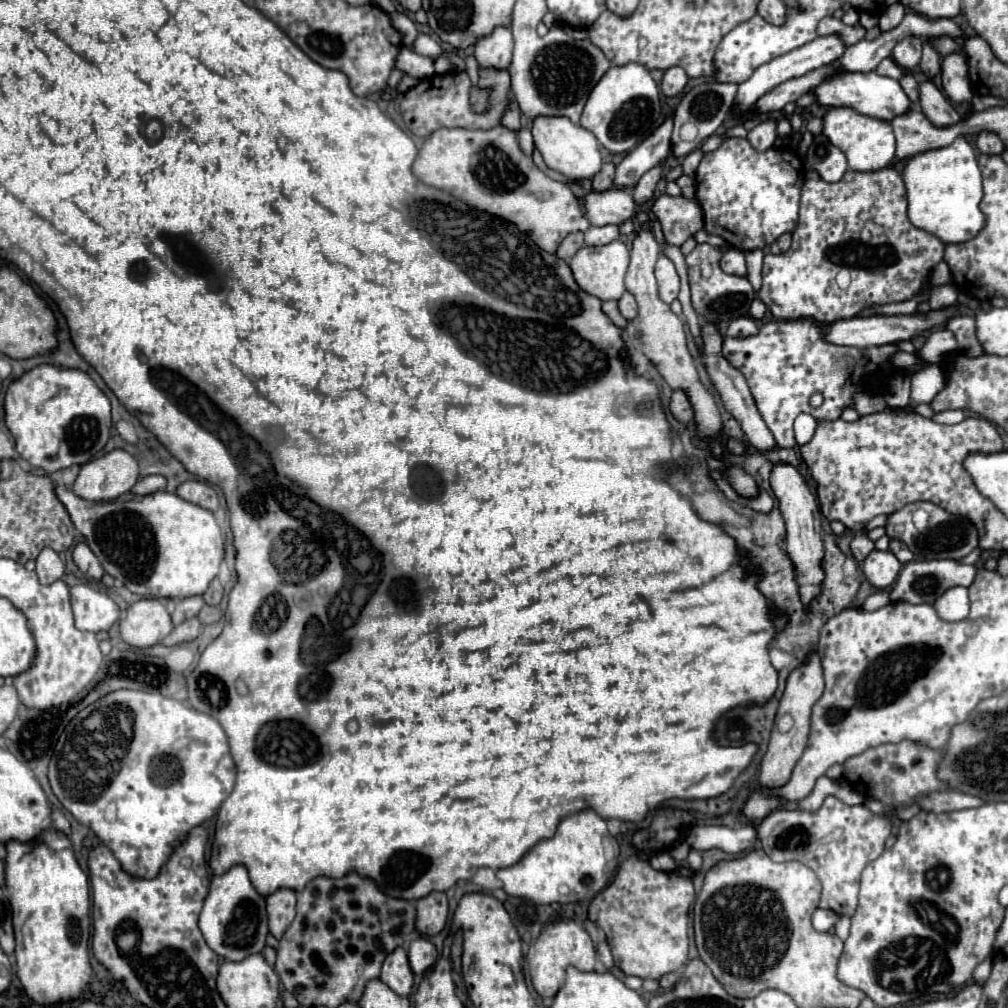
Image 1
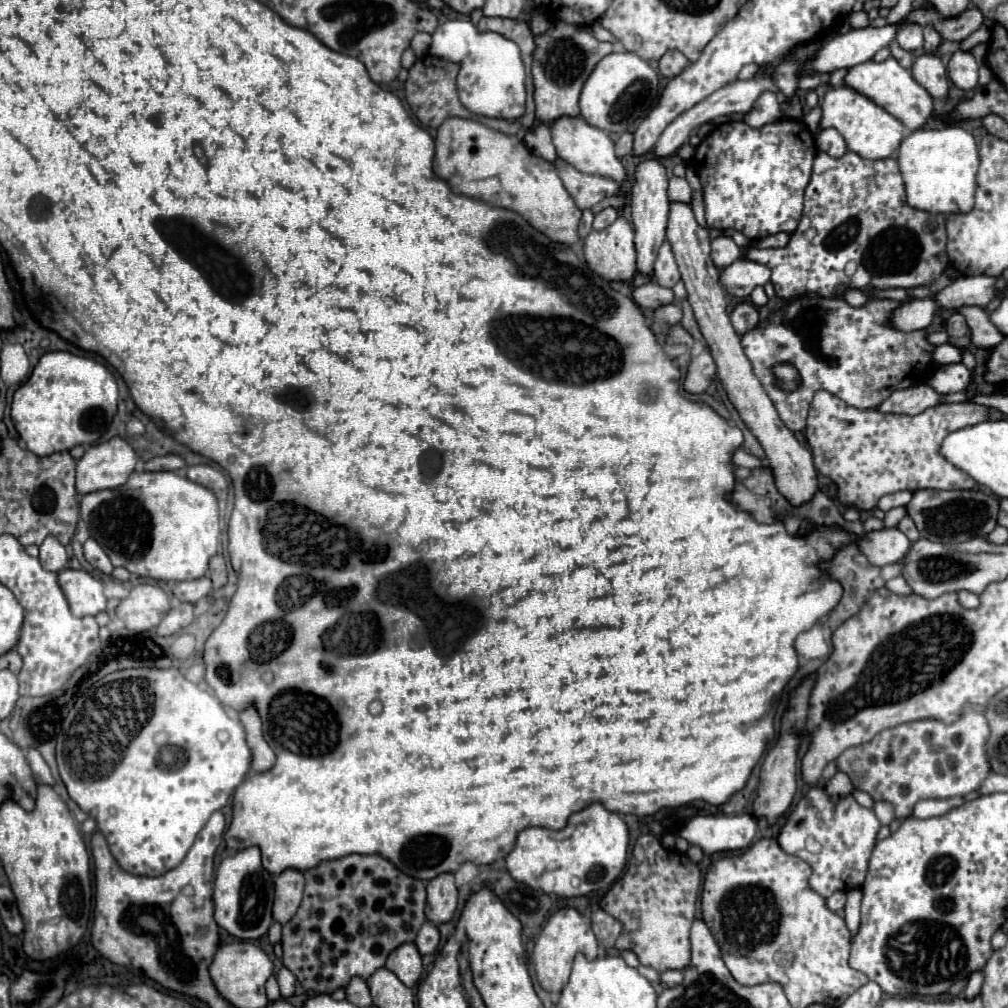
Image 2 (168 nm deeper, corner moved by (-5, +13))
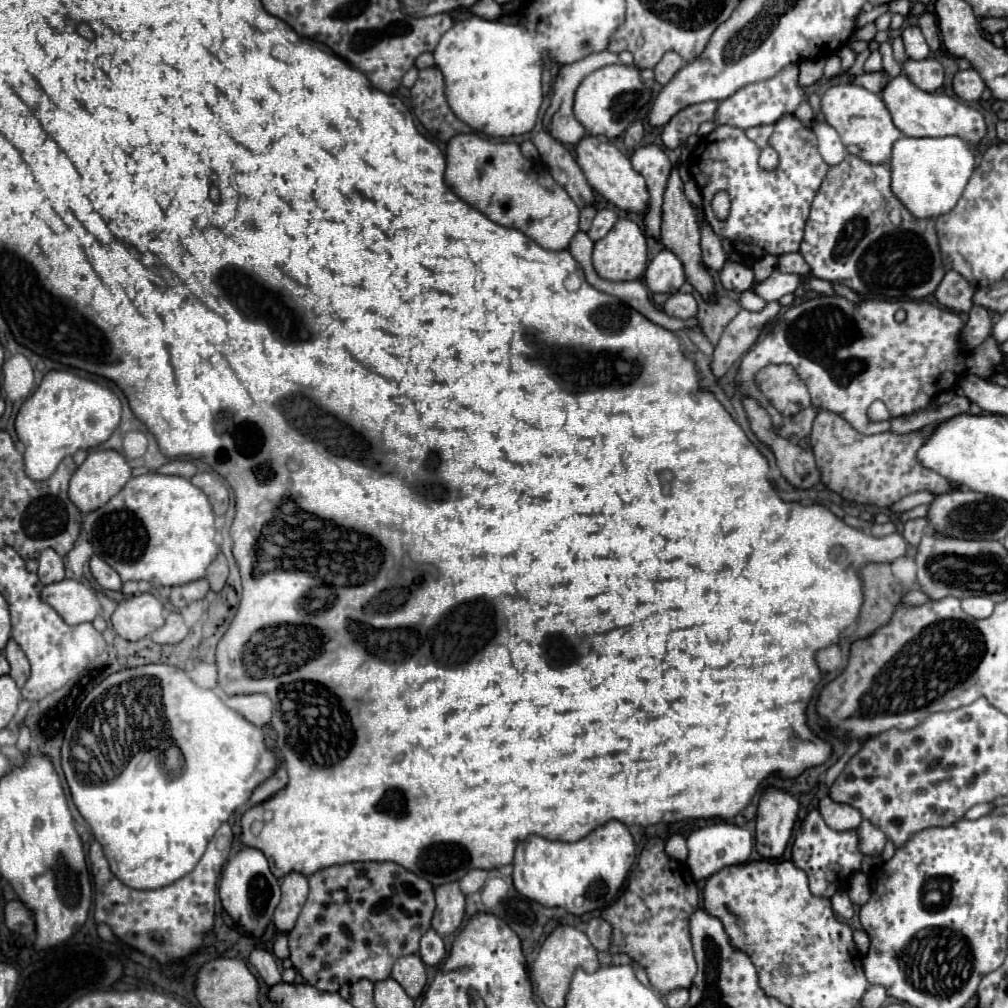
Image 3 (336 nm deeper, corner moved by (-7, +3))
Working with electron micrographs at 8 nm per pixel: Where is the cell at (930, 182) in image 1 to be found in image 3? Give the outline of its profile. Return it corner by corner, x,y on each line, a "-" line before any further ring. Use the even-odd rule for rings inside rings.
907,138
893,144
891,190
915,218
939,218
955,208
973,174
975,156
971,146
957,138

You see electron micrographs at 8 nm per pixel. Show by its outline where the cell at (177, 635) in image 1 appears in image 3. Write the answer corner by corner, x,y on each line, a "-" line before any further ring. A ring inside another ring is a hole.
171,612
165,620
165,626
153,632
151,640
157,644
179,644
189,634
189,628
179,612

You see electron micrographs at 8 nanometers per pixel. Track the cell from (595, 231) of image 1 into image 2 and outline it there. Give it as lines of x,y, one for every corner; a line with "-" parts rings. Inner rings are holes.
605,208
605,210
601,210
599,214
595,214
593,230
603,230
603,228
607,228
611,222
615,222
617,216
619,216
619,214
617,214
615,208

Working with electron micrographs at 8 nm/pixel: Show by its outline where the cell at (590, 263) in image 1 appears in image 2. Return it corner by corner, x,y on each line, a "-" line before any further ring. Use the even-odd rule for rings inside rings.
619,216
607,230
593,230
583,240
583,254
589,268
603,280
629,282
637,272
633,226
627,218

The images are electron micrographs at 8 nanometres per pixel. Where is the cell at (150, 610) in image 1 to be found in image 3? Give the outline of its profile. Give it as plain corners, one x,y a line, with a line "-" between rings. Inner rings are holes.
149,592
135,594
119,602
111,622
121,638
135,642
165,624
165,608
161,600

